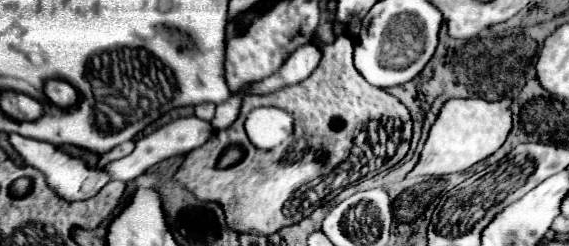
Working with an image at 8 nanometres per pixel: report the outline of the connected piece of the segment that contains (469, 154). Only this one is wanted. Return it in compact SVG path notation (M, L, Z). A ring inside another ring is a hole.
M465 98L465 100L447 100L433 126L429 128L429 136L425 140L425 146L419 154L419 160L415 168L407 174L407 178L413 176L443 176L451 172L463 172L475 162L485 160L491 156L507 138L511 130L511 112L509 112L509 100L497 100L487 102L481 98Z

